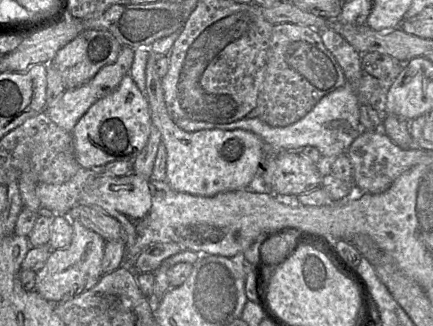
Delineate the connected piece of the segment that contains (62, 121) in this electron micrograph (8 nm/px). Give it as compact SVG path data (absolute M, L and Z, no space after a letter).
M122 46L117 59L102 67L85 84L66 89L57 99L51 101L44 112L59 127L72 132L75 125L89 108L99 99L113 92L123 77L130 74L134 60L134 49Z

